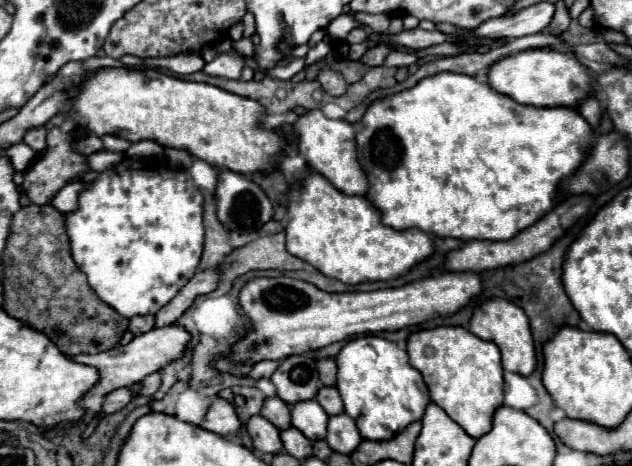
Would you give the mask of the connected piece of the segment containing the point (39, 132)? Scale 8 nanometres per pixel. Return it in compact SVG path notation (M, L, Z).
M34 128L34 130L28 130L26 136L24 136L24 142L36 150L36 152L42 152L46 148L46 130L44 128Z

